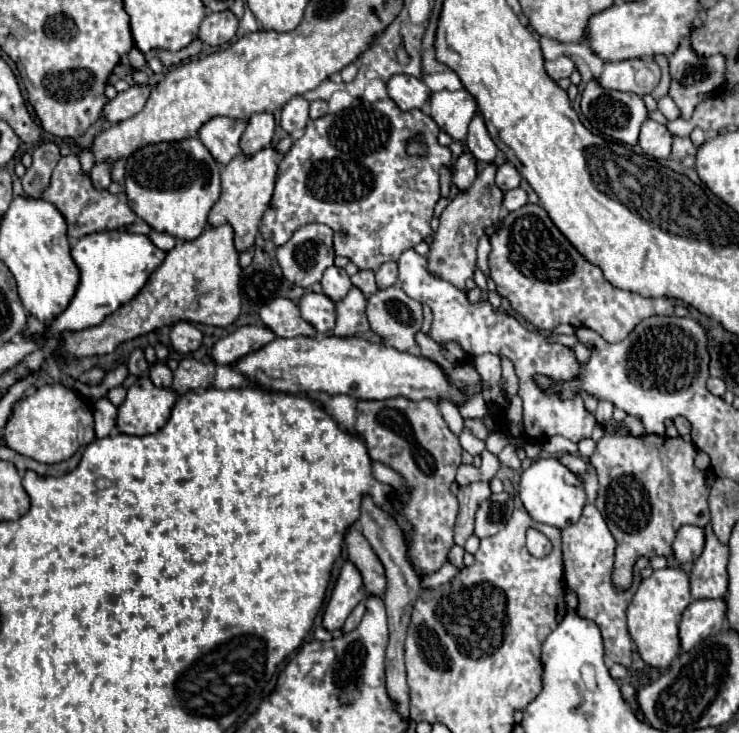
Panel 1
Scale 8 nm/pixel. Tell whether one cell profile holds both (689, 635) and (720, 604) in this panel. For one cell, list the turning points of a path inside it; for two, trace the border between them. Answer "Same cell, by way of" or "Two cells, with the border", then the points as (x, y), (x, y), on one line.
Same cell, by way of (708, 622)

